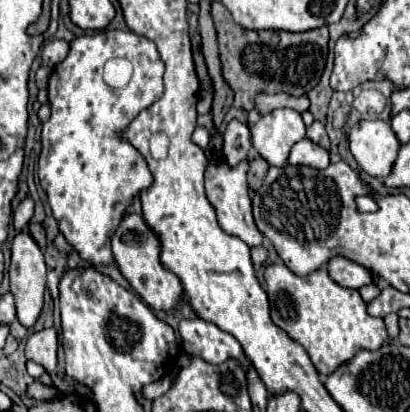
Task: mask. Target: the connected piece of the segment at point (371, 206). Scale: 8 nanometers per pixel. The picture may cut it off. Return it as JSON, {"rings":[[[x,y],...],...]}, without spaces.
{"rings":[[[369,194],[365,196],[355,196],[355,204],[357,204],[357,212],[377,212],[379,206],[377,206],[377,200]]]}

